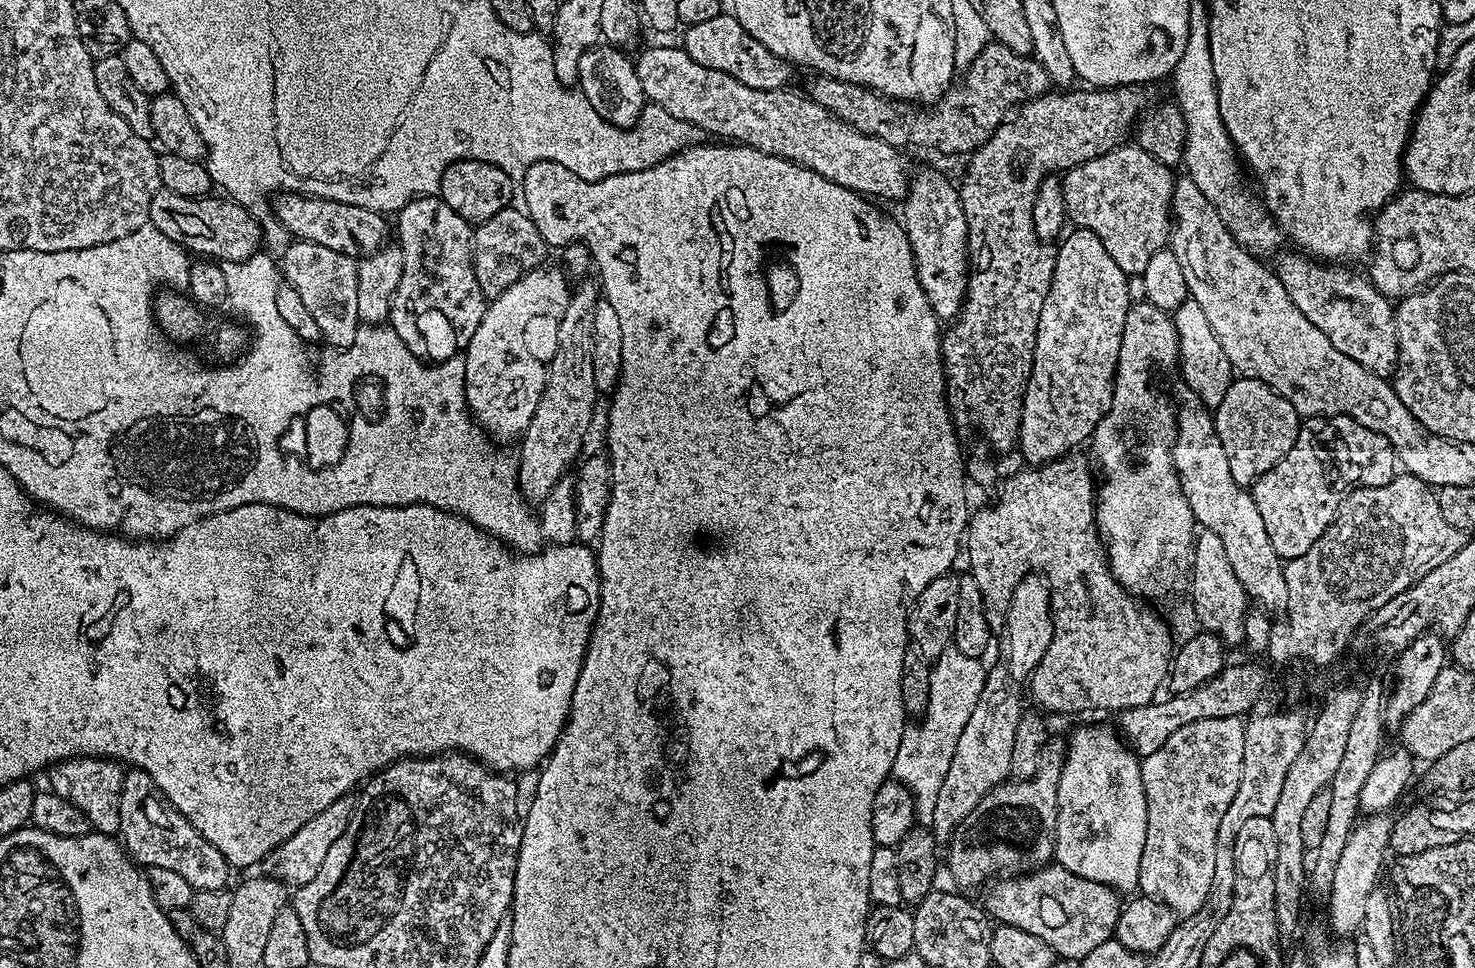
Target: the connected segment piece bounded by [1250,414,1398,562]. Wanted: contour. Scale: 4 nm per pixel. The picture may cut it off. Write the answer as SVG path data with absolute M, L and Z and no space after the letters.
M1343 414L1309 416L1301 423L1300 432L1290 454L1286 454L1286 458L1282 458L1266 474L1259 476L1255 484L1251 485L1250 491L1252 501L1258 506L1258 514L1262 514L1270 546L1274 546L1281 561L1287 562L1304 556L1310 550L1310 546L1314 546L1314 542L1322 538L1322 534L1334 522L1340 503L1352 489L1382 486L1390 482L1397 472L1396 452L1390 446L1390 442L1382 438L1382 434Z

